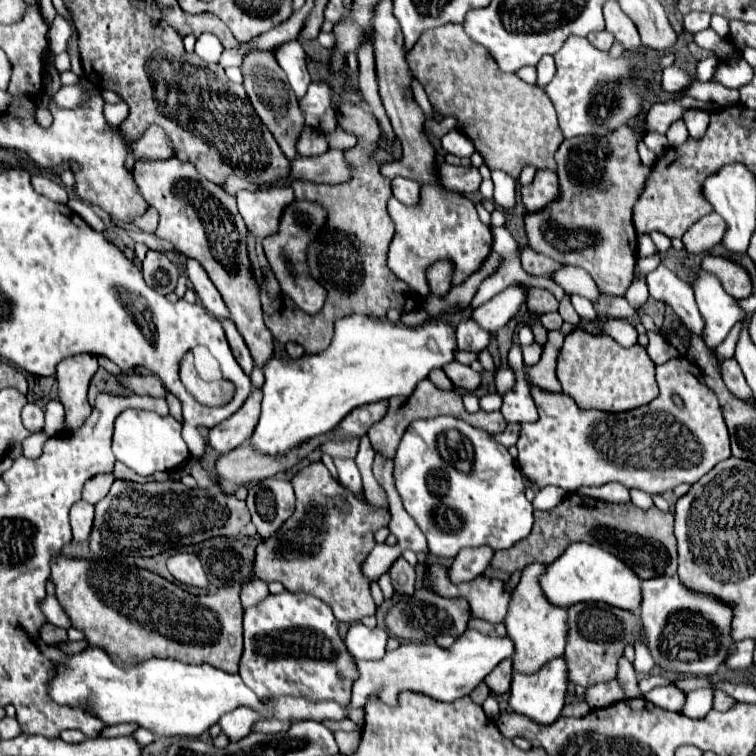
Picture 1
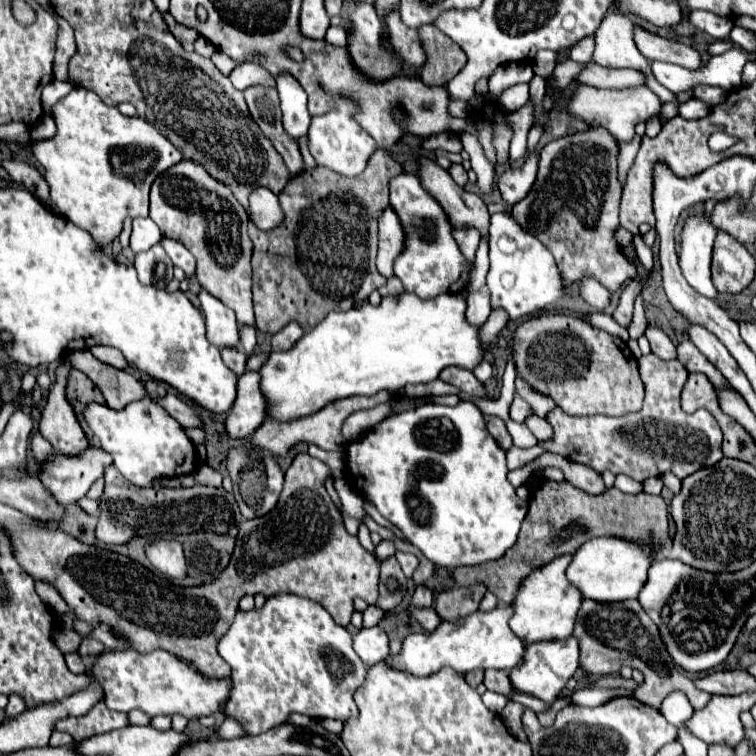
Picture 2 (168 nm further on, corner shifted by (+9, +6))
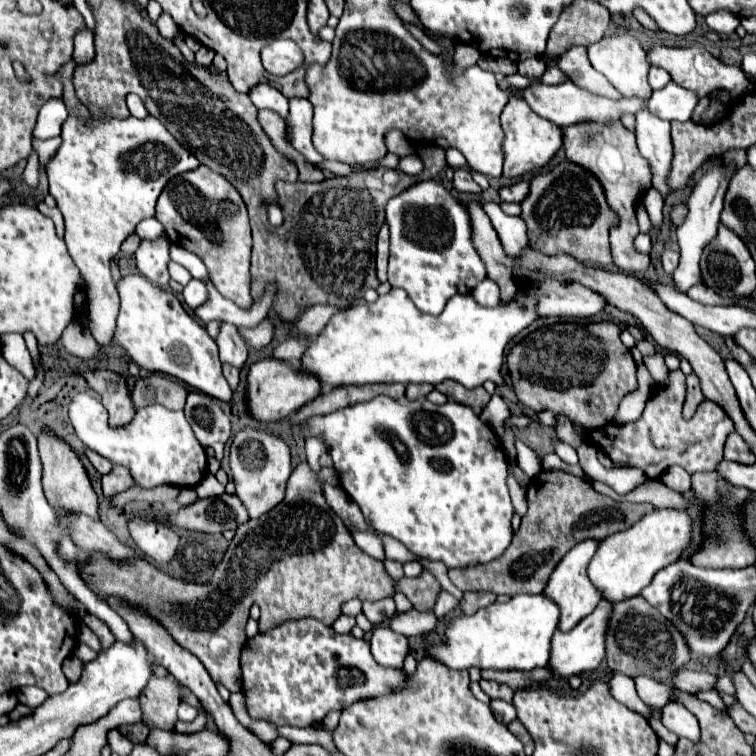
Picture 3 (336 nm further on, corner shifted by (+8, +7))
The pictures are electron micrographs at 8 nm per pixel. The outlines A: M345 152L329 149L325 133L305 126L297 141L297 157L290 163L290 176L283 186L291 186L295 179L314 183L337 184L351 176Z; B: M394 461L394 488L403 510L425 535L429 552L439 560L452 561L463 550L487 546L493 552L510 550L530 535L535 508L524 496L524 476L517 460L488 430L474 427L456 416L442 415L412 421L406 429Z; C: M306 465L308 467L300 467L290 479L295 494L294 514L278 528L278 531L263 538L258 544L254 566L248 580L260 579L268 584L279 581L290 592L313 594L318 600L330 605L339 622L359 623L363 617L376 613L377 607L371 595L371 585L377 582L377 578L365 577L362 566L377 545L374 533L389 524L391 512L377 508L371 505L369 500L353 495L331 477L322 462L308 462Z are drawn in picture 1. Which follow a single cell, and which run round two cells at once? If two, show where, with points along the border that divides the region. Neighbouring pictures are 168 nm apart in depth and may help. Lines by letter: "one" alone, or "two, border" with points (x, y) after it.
A: two, border (329, 150), (314, 156), (297, 154)
B: one
C: one

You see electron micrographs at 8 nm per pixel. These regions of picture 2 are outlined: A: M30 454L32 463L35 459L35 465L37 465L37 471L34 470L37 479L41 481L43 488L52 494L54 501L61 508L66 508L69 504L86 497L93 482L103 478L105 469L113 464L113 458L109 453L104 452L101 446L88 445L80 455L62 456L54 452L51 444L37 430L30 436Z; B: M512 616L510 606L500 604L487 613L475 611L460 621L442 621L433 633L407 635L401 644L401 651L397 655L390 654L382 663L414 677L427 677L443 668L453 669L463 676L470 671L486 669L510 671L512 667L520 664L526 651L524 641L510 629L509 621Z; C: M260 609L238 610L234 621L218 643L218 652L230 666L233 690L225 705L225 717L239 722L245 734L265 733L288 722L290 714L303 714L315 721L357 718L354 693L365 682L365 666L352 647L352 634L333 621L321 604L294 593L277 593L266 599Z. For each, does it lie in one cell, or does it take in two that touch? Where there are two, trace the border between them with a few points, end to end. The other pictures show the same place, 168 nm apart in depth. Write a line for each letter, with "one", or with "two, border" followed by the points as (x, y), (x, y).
A: one
B: one
C: one

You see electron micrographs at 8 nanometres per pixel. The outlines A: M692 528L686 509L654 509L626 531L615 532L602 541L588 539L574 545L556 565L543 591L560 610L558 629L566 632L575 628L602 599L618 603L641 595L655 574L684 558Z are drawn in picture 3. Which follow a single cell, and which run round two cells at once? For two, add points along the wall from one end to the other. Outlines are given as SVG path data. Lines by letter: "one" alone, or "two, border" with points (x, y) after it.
A: two, border (600, 541), (597, 550), (587, 565), (586, 574), (603, 598)

